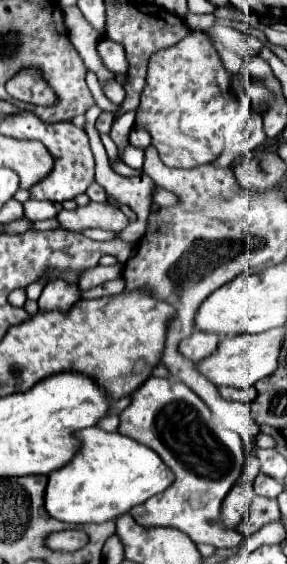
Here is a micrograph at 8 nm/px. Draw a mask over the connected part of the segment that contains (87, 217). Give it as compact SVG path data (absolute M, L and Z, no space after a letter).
M88 203L86 207L76 207L74 211L62 209L58 213L58 221L68 231L82 231L88 227L104 231L122 231L122 227L130 223L130 219L110 203Z

